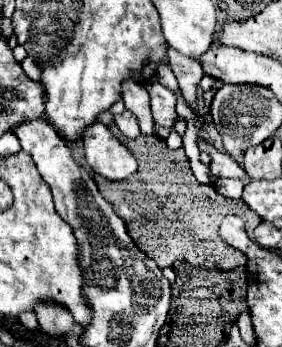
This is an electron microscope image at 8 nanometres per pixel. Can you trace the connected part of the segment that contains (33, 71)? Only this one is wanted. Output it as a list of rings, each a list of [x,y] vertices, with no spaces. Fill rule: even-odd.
[[[27,56],[24,59],[24,63],[22,63],[22,68],[26,75],[30,77],[30,79],[34,81],[40,81],[41,78],[41,67],[37,61],[35,61],[32,57]]]

